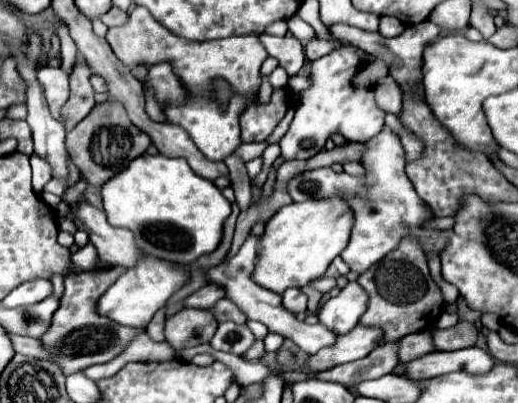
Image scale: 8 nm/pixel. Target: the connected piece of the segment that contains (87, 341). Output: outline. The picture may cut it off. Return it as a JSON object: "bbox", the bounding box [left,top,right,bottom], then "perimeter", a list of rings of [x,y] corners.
{"bbox":[41,267,141,375],"perimeter":[[[113,267],[107,273],[89,271],[89,273],[77,273],[77,275],[65,277],[65,293],[61,297],[61,307],[53,313],[51,325],[41,337],[43,349],[47,349],[51,361],[61,367],[63,375],[77,373],[77,371],[87,369],[89,365],[95,365],[95,363],[111,361],[141,331],[141,329],[133,329],[133,327],[121,327],[119,323],[111,323],[111,319],[99,317],[93,311],[95,301],[101,297],[101,293],[107,291],[107,287],[123,271],[125,271],[125,267]]]}

